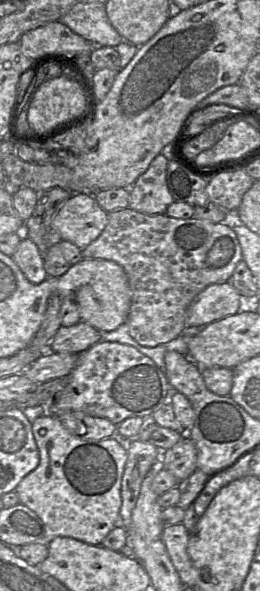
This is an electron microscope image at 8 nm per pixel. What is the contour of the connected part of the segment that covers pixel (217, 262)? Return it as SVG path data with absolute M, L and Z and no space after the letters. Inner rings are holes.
M128 207L126 209L115 210L108 213L108 222L106 227L96 240L82 249L82 256L83 258L105 259L114 261L124 268L128 276L129 285L131 288L130 312L125 323L128 325L129 334L141 346L156 347L158 345L167 345L186 332L186 314L191 302L209 285L230 281L230 278L233 275L237 264L242 260L242 249L236 233L229 225L227 225L227 221L213 223L208 220L197 218L176 219L169 217L166 214L147 215Z

